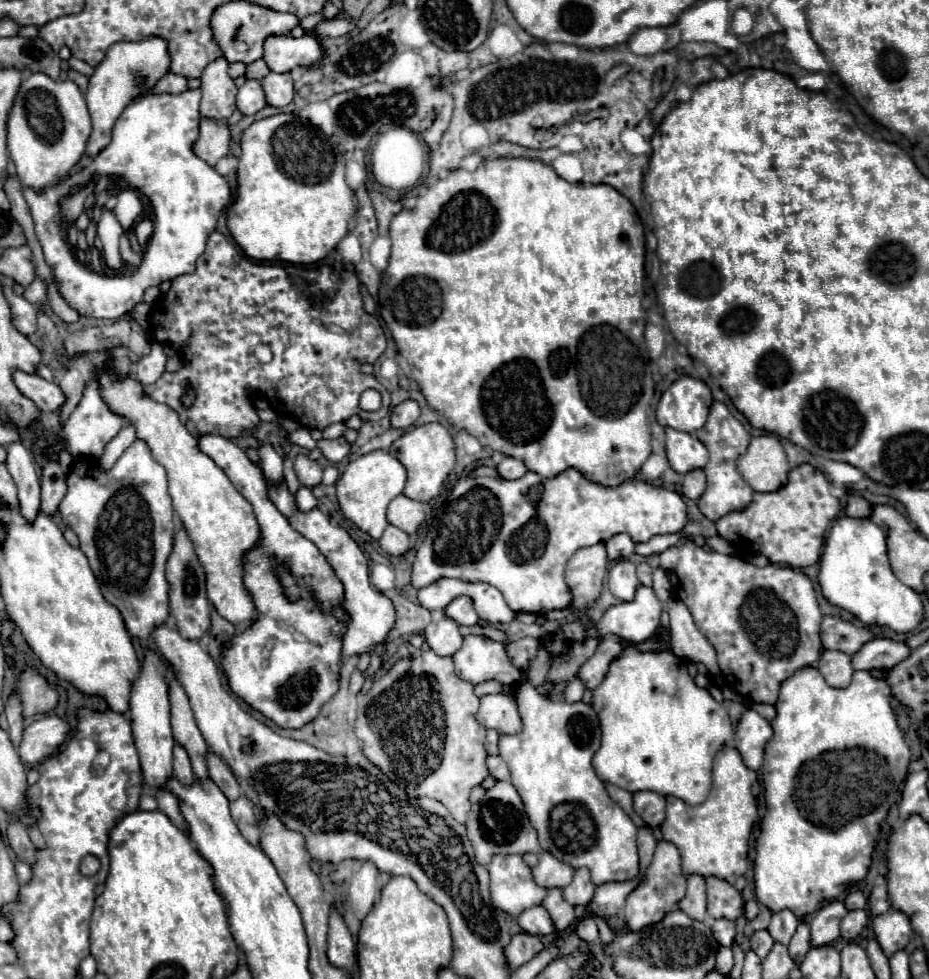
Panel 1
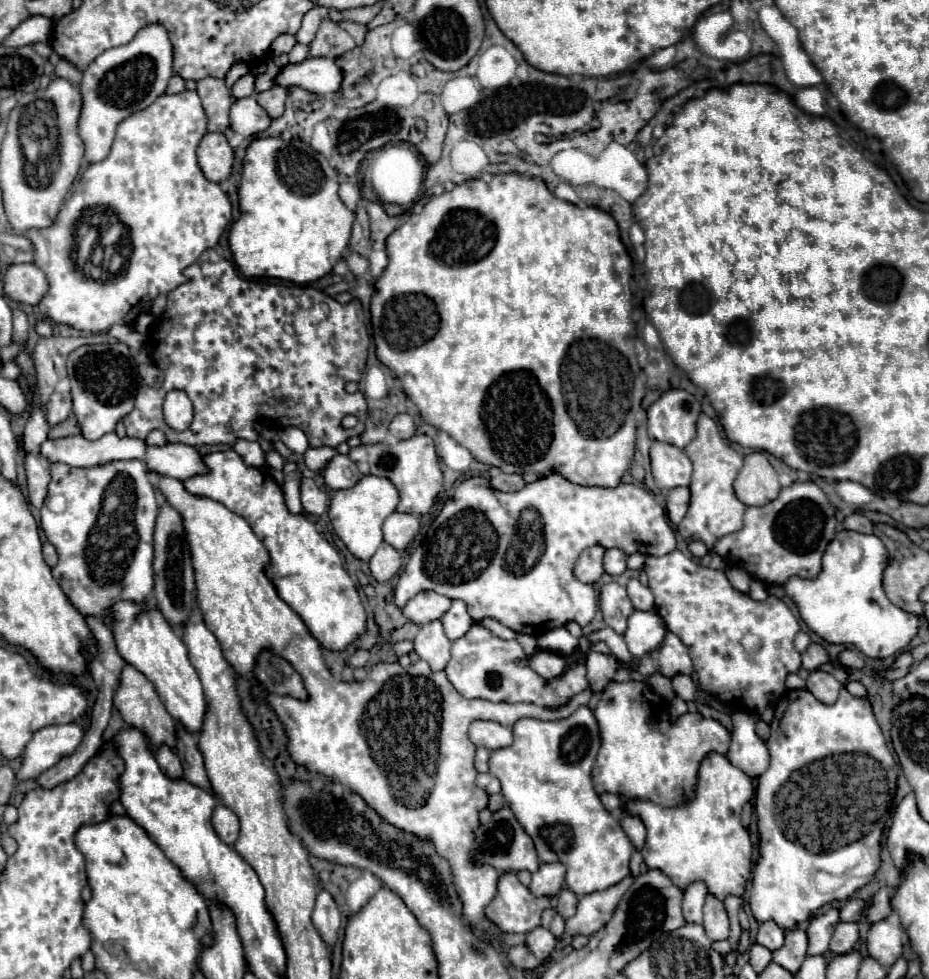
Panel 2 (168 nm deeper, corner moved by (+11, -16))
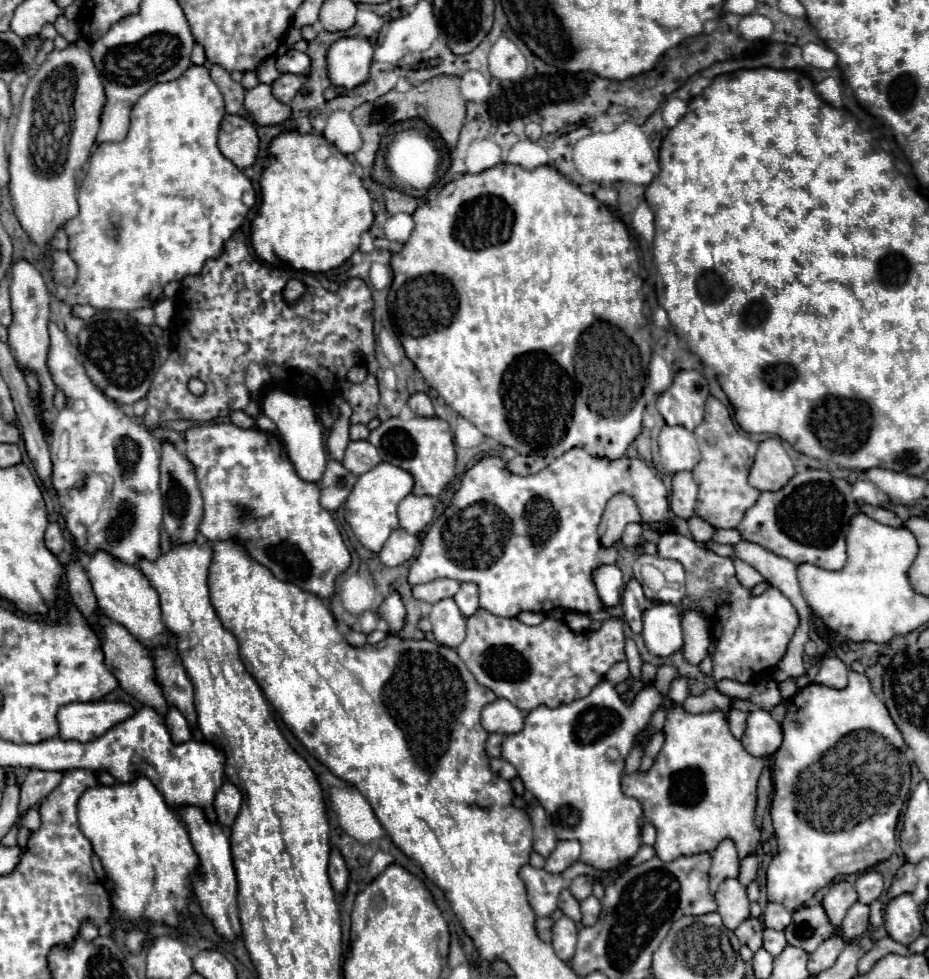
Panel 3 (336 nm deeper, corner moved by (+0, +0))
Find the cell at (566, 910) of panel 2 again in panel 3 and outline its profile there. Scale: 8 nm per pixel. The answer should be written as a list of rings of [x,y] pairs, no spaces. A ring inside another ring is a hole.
[[[577,876],[573,882],[571,882],[571,886],[569,886],[569,890],[573,892],[573,896],[581,902],[581,900],[585,900],[587,896],[591,896],[591,888],[593,888],[593,884],[587,880],[587,876]]]

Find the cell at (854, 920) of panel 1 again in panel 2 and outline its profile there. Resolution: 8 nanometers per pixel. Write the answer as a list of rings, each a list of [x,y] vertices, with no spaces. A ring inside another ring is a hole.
[[[840,922],[838,928],[834,930],[834,936],[832,936],[832,942],[830,942],[830,950],[834,954],[852,952],[856,940],[858,940],[858,924]]]

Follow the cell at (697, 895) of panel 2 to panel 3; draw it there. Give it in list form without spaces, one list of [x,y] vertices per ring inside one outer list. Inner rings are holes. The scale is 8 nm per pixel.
[[[723,840],[713,852],[713,864],[709,870],[711,892],[715,892],[725,878],[735,878],[739,874],[739,866],[741,866],[741,860],[737,856],[733,840]]]

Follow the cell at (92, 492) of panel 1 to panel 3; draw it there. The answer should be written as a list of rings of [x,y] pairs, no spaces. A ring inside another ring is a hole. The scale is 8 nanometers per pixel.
[[[53,320],[49,322],[49,334],[51,334],[51,344],[49,344],[47,368],[55,386],[67,398],[65,408],[55,418],[49,438],[49,450],[53,462],[53,486],[59,494],[61,514],[65,516],[67,528],[75,538],[75,546],[87,554],[93,554],[97,550],[107,550],[115,558],[133,566],[141,558],[155,560],[161,552],[159,526],[161,526],[161,512],[163,512],[163,500],[159,490],[159,440],[151,436],[143,420],[127,416],[117,402],[109,400],[87,378],[83,364],[73,354],[75,352],[73,344]]]

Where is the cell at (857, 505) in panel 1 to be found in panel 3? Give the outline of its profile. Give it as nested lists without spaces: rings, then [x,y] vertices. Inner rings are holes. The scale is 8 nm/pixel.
[[[865,504],[861,510],[863,510],[869,518],[873,518],[873,520],[877,520],[877,522],[881,522],[881,524],[895,526],[895,528],[905,526],[905,520],[901,520],[901,518],[899,518],[895,512],[891,512],[891,510],[885,510],[885,508],[875,508],[875,506],[869,506],[869,504]]]

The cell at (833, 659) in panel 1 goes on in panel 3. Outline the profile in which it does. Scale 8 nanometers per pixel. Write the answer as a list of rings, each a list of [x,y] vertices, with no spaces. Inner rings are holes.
[[[825,656],[823,662],[821,662],[821,668],[815,676],[815,682],[841,690],[841,688],[847,686],[847,674],[849,674],[849,668],[839,658]]]

